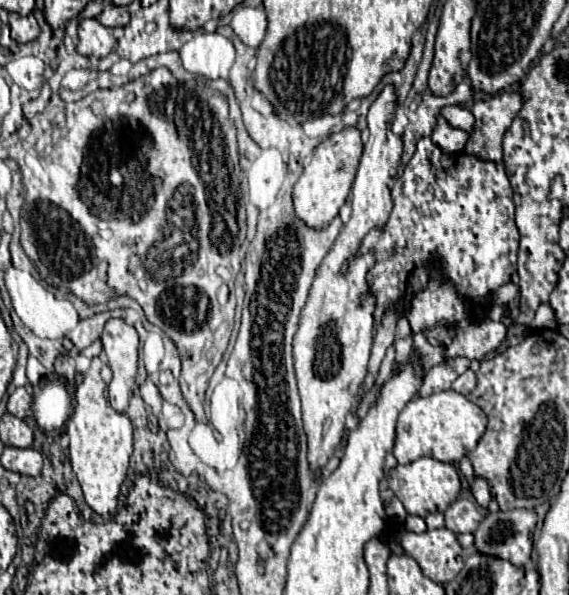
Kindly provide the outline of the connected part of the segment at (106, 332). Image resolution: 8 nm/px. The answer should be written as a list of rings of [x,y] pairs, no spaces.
[[[113,317],[105,323],[101,341],[103,351],[109,359],[109,367],[113,371],[113,379],[109,383],[111,407],[119,413],[125,413],[137,375],[139,335],[133,325],[125,323],[125,319]]]

